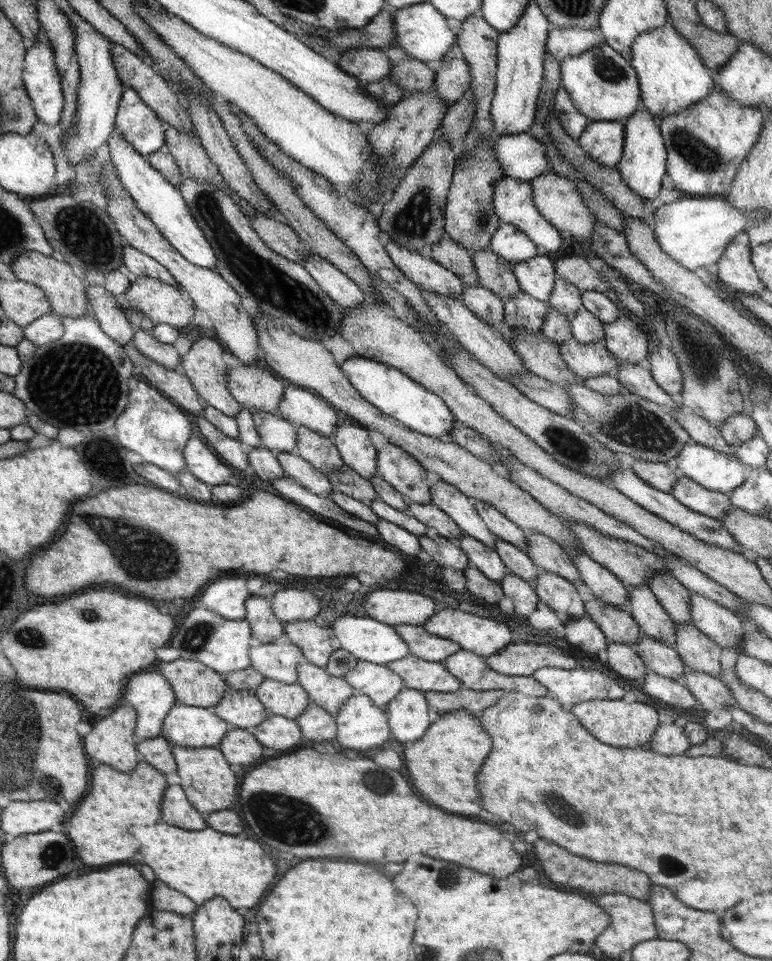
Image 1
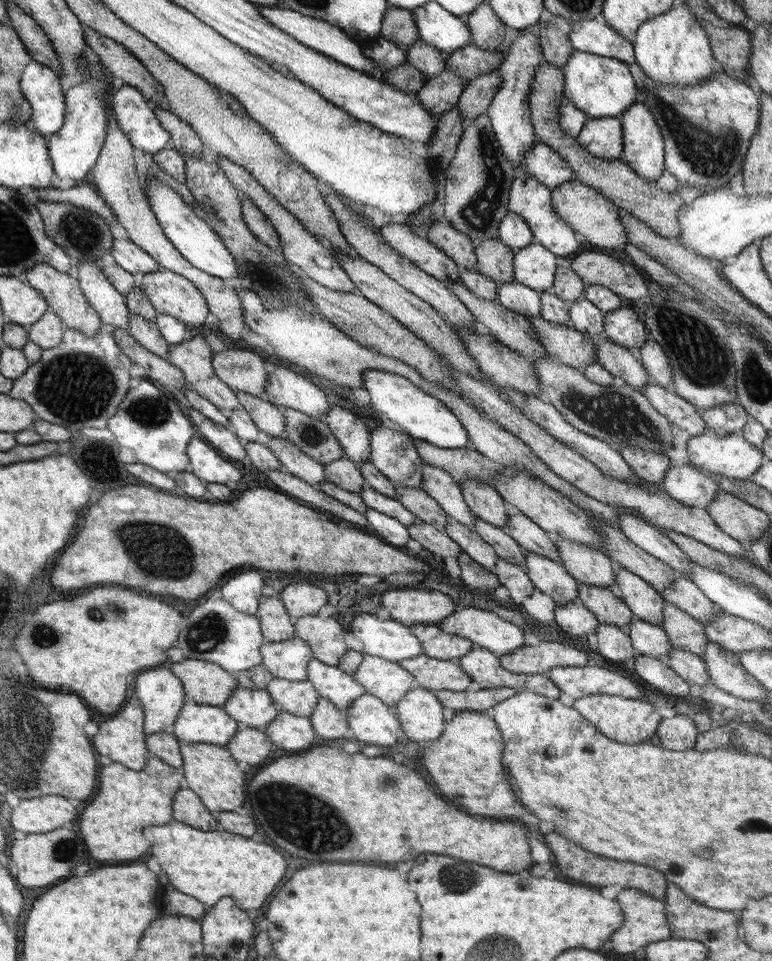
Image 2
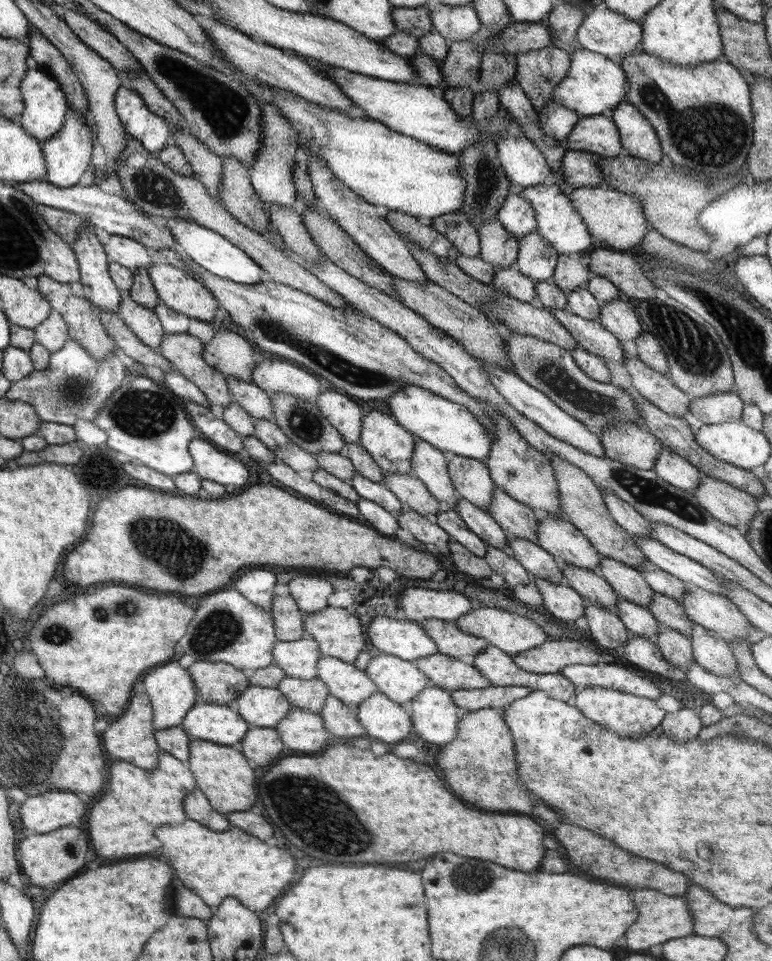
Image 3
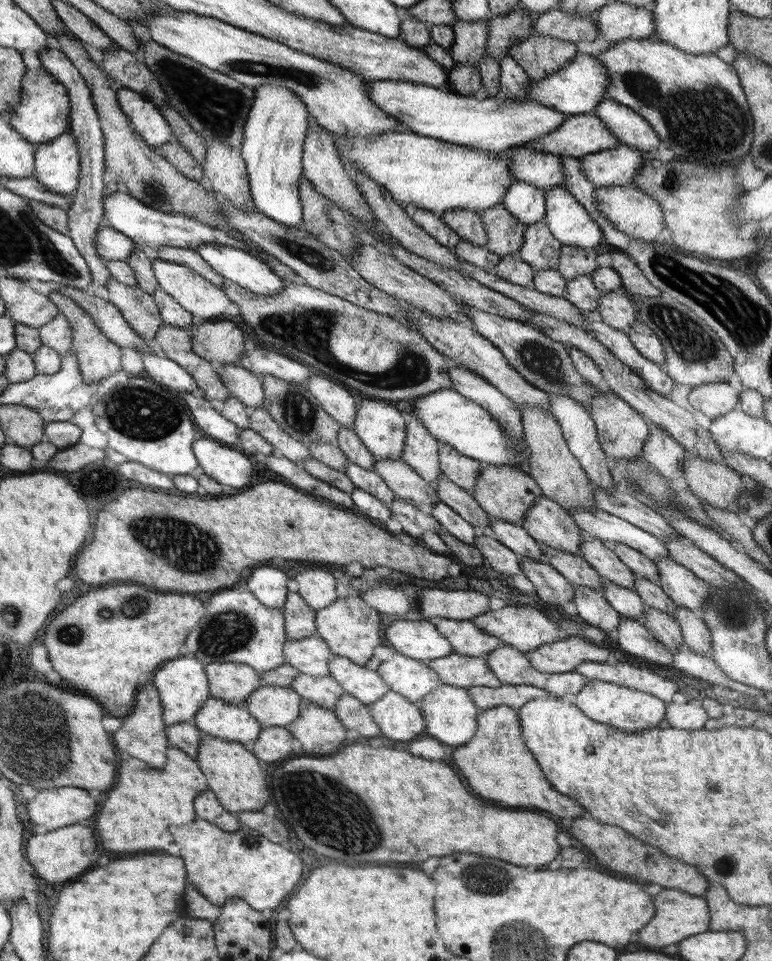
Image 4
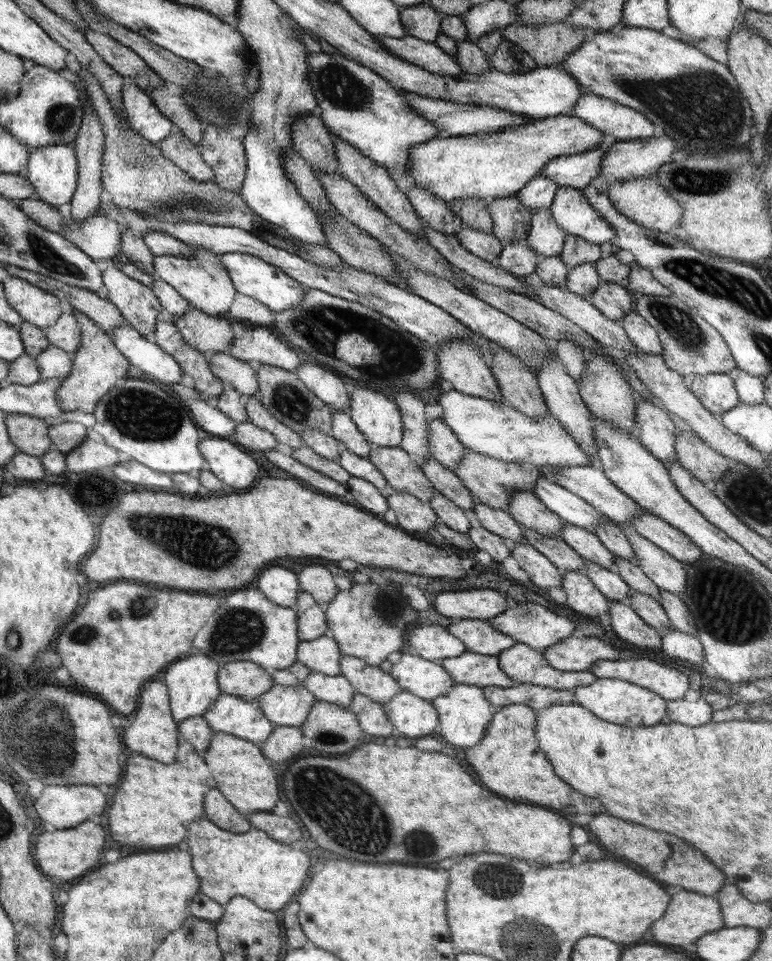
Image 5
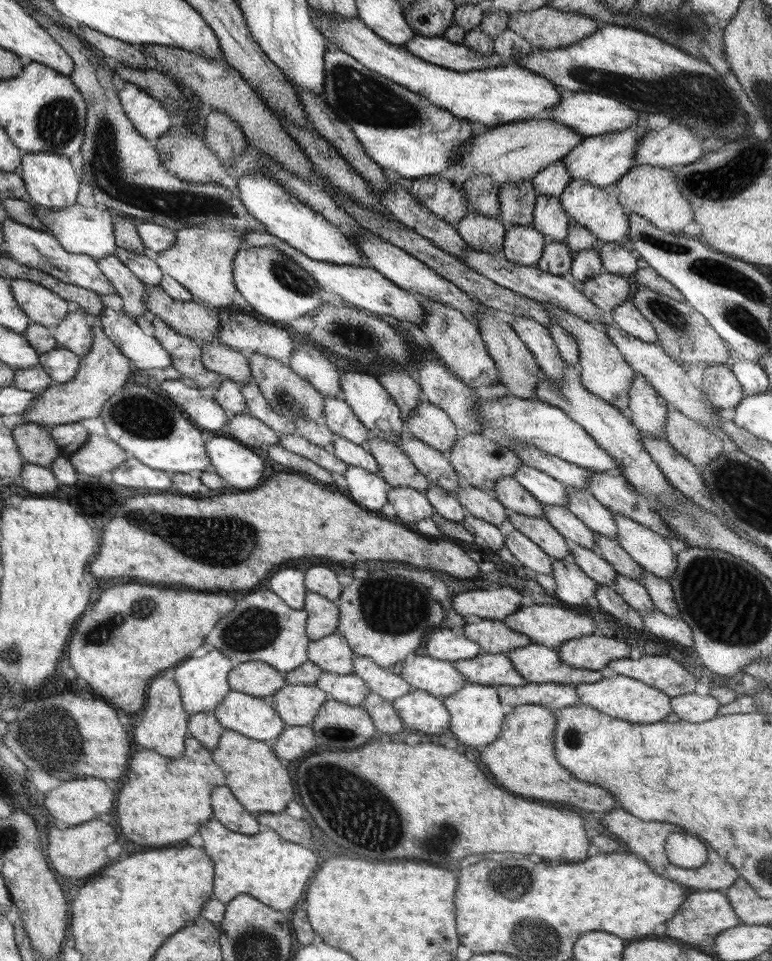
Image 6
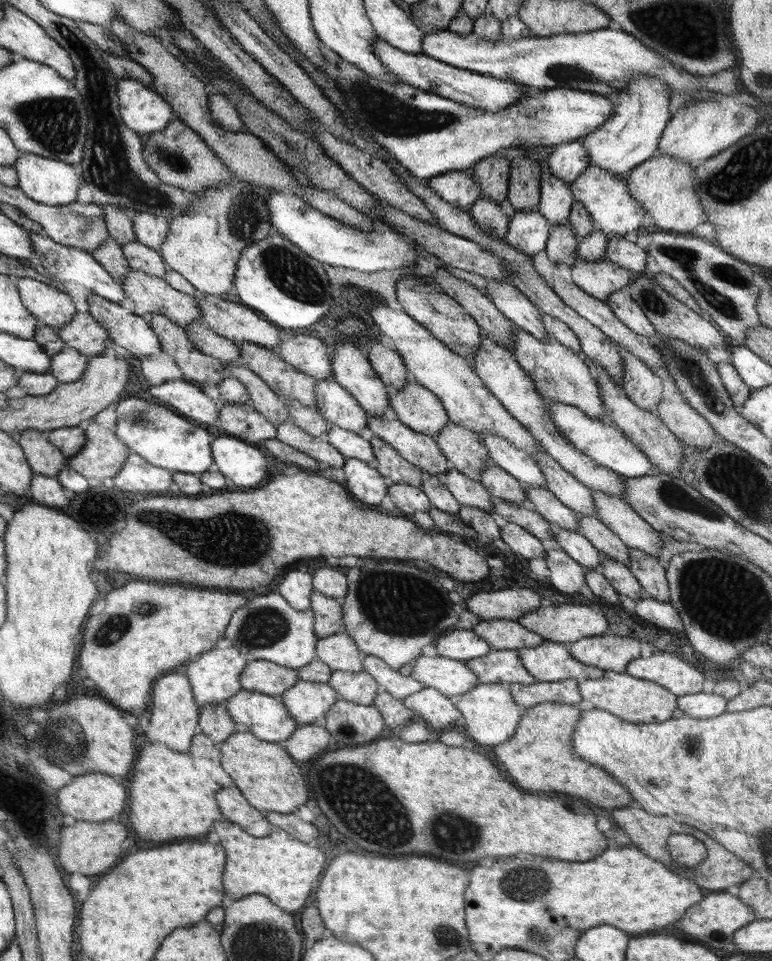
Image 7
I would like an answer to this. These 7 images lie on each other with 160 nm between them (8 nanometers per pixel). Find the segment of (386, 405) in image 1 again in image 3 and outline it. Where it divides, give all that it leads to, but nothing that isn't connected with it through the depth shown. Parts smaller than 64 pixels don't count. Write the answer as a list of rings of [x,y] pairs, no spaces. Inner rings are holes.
[[[416,385],[403,386],[397,393],[387,398],[390,414],[406,430],[429,442],[442,452],[453,452],[456,455],[484,461],[491,453],[493,437],[476,419],[471,410],[450,402],[424,387]]]

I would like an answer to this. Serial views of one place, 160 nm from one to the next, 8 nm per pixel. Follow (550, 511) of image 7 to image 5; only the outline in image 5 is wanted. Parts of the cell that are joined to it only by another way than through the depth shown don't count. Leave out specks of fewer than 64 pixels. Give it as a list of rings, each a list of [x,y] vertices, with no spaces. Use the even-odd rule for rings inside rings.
[[[565,523],[564,529],[558,535],[562,536],[562,540],[585,560],[615,571],[615,555],[602,544],[602,541],[594,533]]]

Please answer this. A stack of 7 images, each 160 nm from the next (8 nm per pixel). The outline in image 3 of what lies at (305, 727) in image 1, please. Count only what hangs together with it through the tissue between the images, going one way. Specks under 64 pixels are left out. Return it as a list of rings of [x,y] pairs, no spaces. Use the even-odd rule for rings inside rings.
[[[330,694],[319,715],[323,718],[327,731],[333,738],[366,740],[364,727],[357,721],[357,710],[357,705],[344,704],[339,698]]]

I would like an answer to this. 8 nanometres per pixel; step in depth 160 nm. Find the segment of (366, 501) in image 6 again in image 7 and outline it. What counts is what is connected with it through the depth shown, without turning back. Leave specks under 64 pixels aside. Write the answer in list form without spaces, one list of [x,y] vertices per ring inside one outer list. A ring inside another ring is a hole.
[[[354,458],[344,462],[343,470],[346,475],[345,486],[352,492],[352,496],[364,504],[380,507],[380,502],[393,483],[376,469]]]

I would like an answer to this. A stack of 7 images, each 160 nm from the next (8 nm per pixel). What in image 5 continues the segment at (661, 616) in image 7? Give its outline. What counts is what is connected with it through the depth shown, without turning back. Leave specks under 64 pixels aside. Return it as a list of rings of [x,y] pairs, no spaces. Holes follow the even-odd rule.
[[[671,625],[669,631],[661,634],[661,637],[661,649],[666,656],[674,660],[686,660],[694,666],[702,666],[706,662],[702,643],[697,636],[684,634]]]

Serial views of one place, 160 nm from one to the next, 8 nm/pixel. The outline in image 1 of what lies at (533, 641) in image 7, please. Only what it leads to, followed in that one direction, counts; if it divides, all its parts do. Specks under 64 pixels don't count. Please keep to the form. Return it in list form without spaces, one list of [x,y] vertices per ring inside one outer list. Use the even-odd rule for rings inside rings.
[[[395,625],[400,638],[404,639],[410,650],[410,654],[427,660],[428,662],[443,662],[451,654],[461,648],[458,642],[452,642],[446,638],[440,638],[426,630],[423,625]]]

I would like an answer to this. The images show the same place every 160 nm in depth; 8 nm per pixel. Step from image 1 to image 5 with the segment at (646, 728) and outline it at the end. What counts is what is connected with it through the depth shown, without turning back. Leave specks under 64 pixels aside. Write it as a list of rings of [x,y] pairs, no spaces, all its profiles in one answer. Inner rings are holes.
[[[597,678],[592,684],[579,686],[572,691],[578,705],[592,712],[596,718],[612,724],[628,728],[654,726],[667,715],[667,700],[651,690],[618,678]]]

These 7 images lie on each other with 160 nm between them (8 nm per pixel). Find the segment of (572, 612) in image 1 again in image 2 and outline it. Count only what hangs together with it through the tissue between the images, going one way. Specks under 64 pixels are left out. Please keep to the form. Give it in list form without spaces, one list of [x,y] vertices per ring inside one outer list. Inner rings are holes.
[[[526,551],[525,555],[526,572],[535,588],[543,594],[550,596],[556,604],[568,604],[578,598],[579,582],[571,574],[568,574],[564,565],[560,562],[554,562],[550,558],[544,558],[539,554],[534,554],[533,552]]]

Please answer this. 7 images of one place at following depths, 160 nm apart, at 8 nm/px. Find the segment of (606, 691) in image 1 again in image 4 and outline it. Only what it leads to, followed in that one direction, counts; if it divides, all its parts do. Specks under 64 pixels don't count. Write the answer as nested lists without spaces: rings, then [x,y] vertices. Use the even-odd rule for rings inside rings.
[[[583,662],[576,666],[575,671],[585,676],[589,681],[602,681],[625,686],[632,690],[639,690],[652,694],[665,703],[672,702],[672,696],[679,692],[678,685],[657,675],[648,668],[636,667],[632,664],[604,664],[598,662]]]

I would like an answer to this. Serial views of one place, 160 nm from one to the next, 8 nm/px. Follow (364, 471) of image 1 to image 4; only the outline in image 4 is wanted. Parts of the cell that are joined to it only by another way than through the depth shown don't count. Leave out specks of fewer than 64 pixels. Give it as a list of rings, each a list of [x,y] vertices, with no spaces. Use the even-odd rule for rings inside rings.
[[[312,376],[307,381],[308,390],[318,399],[332,418],[341,426],[352,426],[356,416],[356,398],[340,384],[332,382],[326,376]]]

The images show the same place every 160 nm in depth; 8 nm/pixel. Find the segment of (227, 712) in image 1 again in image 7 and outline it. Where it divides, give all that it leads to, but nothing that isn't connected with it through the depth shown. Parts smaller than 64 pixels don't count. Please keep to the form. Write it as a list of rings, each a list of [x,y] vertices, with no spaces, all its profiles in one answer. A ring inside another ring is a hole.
[[[299,680],[280,697],[290,711],[292,718],[302,725],[325,726],[325,716],[329,706],[341,696],[329,684]]]

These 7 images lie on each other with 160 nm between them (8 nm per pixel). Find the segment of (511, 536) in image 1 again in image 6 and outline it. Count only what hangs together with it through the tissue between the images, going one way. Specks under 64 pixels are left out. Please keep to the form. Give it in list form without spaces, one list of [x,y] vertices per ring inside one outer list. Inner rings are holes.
[[[430,402],[417,406],[407,420],[407,427],[411,436],[442,454],[451,452],[459,440],[457,426],[447,411]]]

